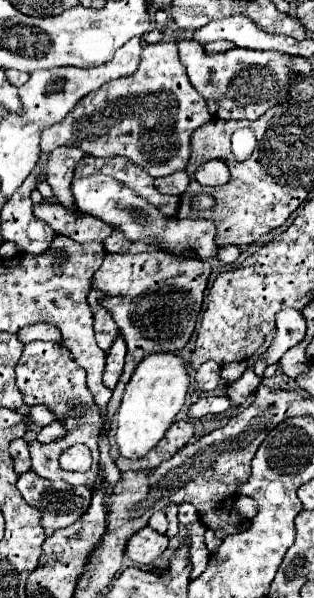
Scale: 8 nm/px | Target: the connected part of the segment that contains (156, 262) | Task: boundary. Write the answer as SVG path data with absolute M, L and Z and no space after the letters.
M162 250L142 254L106 254L104 264L94 274L92 288L106 292L104 306L110 310L120 334L128 344L124 374L120 376L120 382L116 384L108 402L108 426L112 424L112 416L120 406L124 386L136 368L136 362L140 362L144 354L178 352L186 346L202 308L208 276L208 262L196 262L196 258L184 256L176 258L174 254L164 254Z

